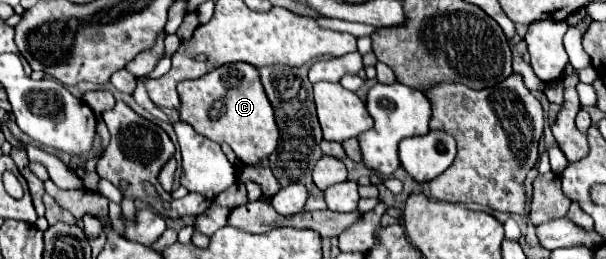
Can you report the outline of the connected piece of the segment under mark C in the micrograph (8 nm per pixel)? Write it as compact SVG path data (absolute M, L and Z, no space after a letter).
M242 61L222 65L200 79L180 83L178 95L182 101L180 119L190 123L196 133L204 137L216 143L228 143L246 165L266 159L276 149L280 131L274 119L274 109L262 87L258 67Z

